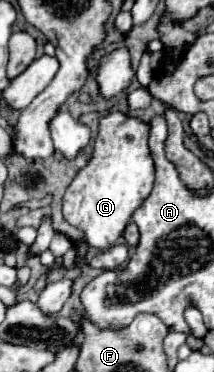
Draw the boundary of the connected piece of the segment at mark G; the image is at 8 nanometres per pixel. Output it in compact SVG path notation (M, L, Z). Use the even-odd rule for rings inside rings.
M108 112L98 122L92 160L78 172L64 194L64 218L82 228L86 242L106 250L116 244L130 222L132 212L142 206L154 186L154 160L148 146L150 124L124 112Z

